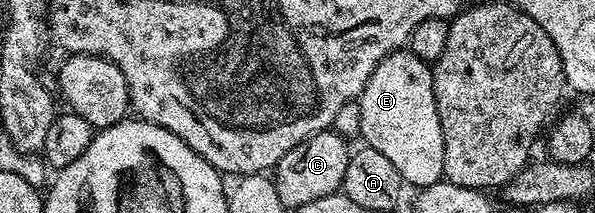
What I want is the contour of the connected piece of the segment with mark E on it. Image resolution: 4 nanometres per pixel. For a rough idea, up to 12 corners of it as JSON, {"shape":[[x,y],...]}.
{"shape":[[387,55],[359,98],[360,140],[406,186],[444,178],[433,71]]}

